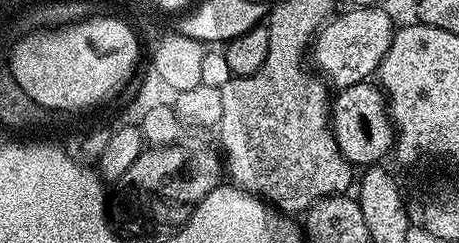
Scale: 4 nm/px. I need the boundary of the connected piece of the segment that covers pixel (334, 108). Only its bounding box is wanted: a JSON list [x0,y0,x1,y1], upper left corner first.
[331,81,395,168]

